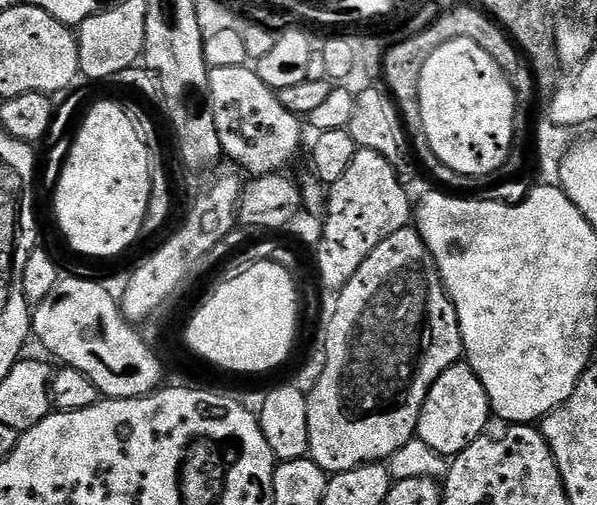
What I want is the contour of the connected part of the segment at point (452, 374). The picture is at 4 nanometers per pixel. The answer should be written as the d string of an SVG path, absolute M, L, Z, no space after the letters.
M459 363L448 367L448 371L444 371L436 383L432 383L420 411L416 437L432 447L432 451L439 453L443 459L453 459L487 432L486 424L489 421L492 421L490 400L480 379L469 365Z

